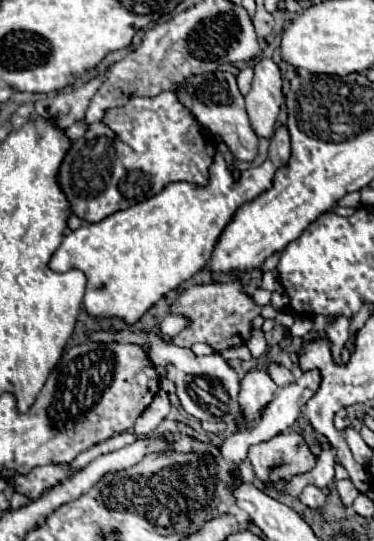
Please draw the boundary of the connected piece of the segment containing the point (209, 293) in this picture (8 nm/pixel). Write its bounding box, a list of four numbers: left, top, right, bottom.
[167,279,261,353]

